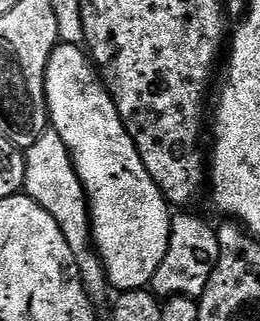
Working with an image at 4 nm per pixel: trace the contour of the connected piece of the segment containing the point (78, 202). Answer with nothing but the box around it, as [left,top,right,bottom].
[22,130,109,302]

